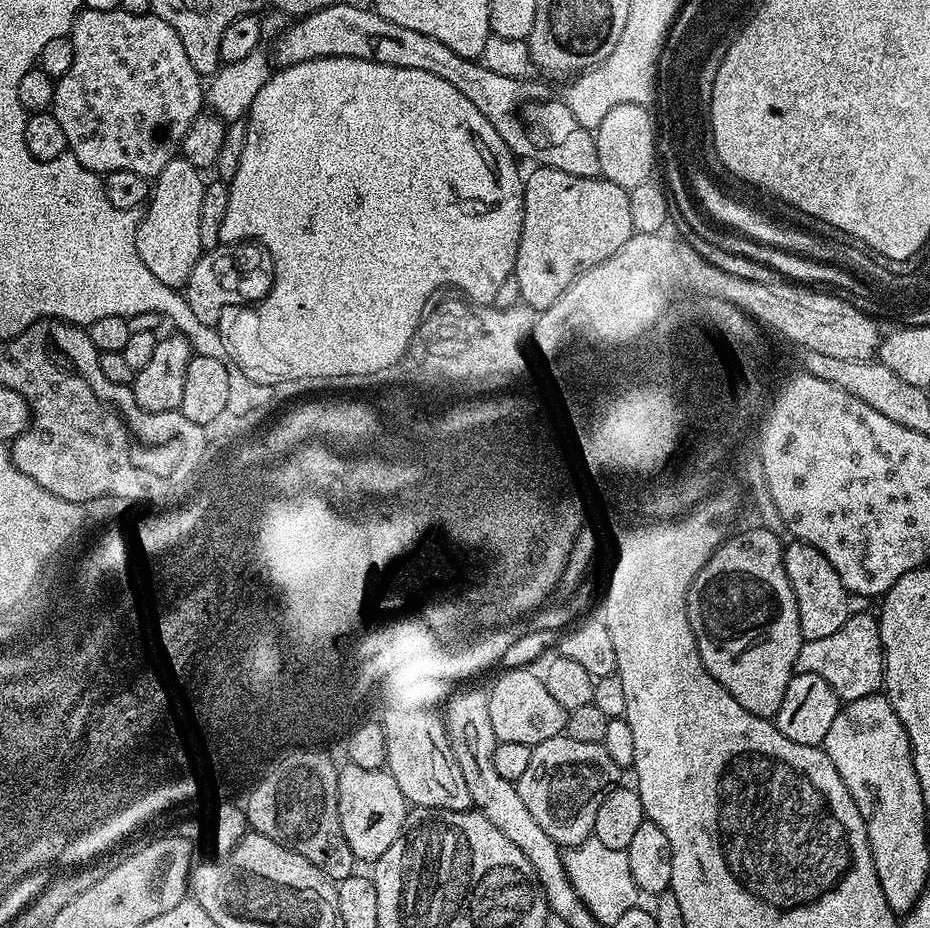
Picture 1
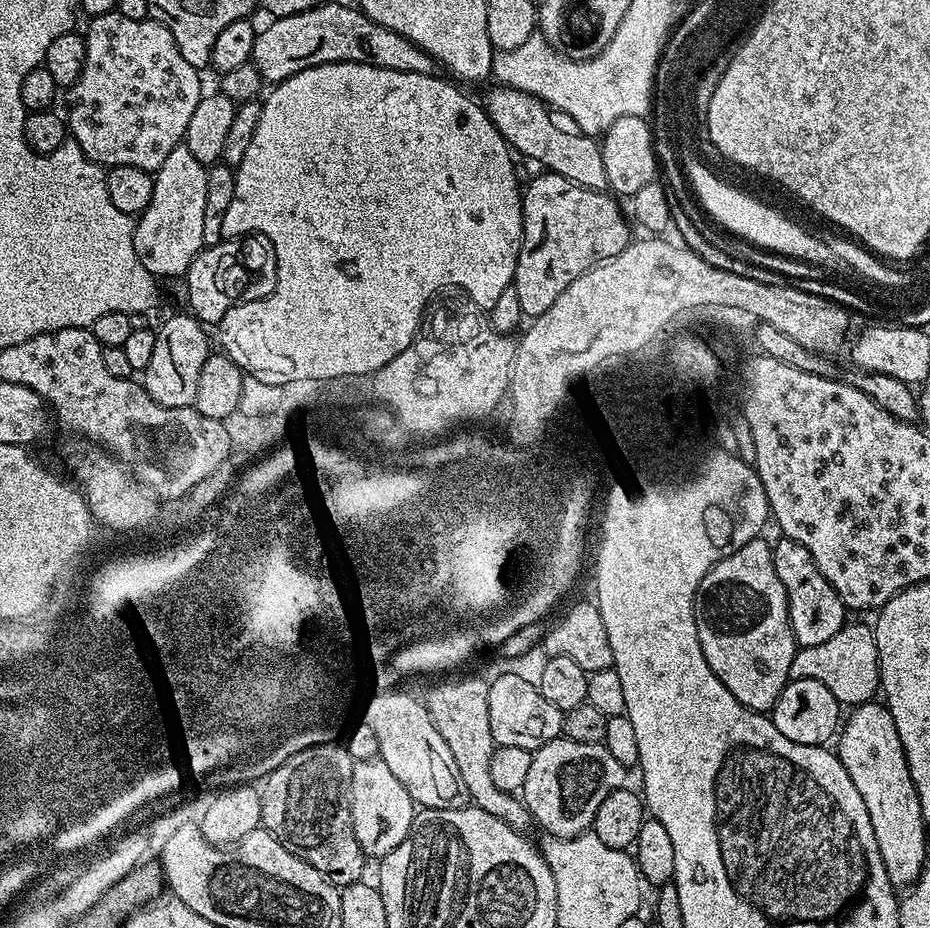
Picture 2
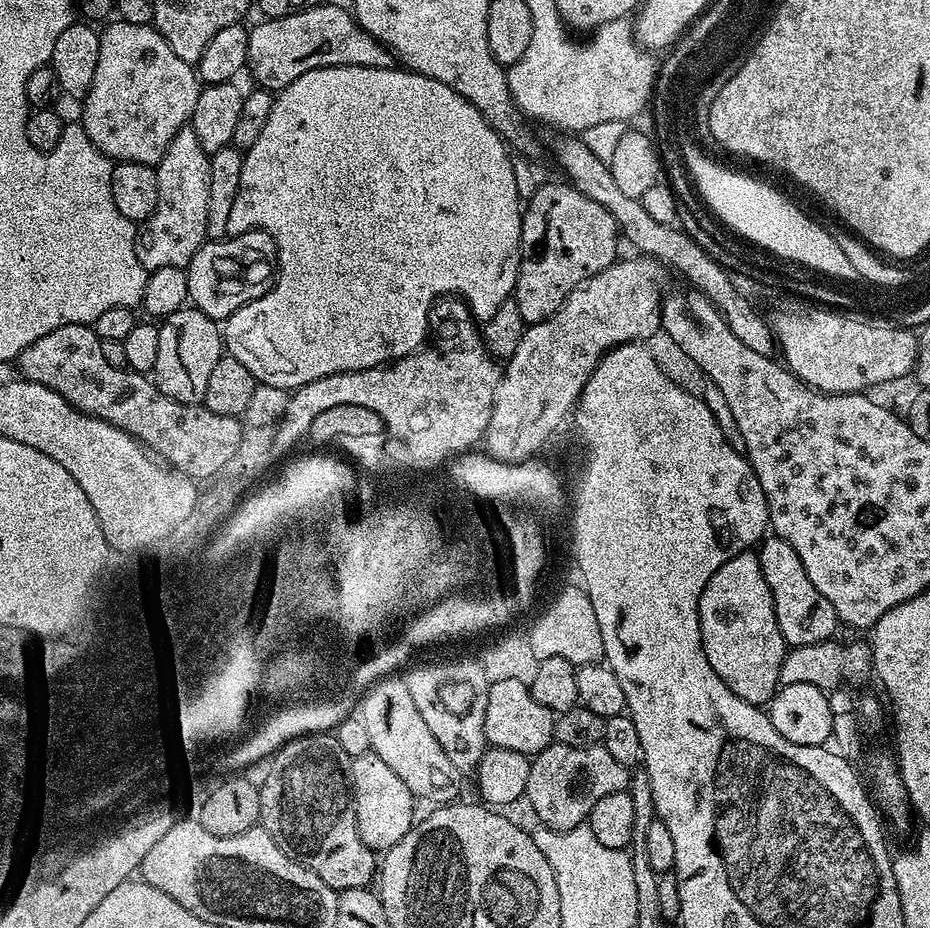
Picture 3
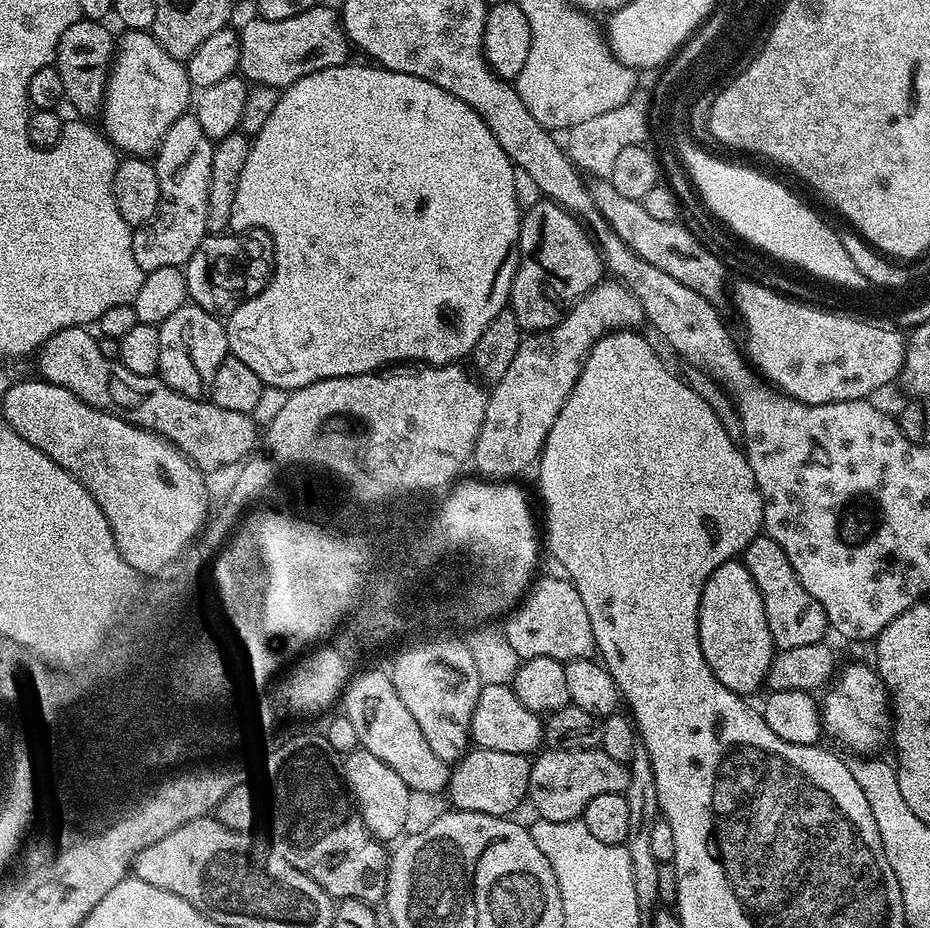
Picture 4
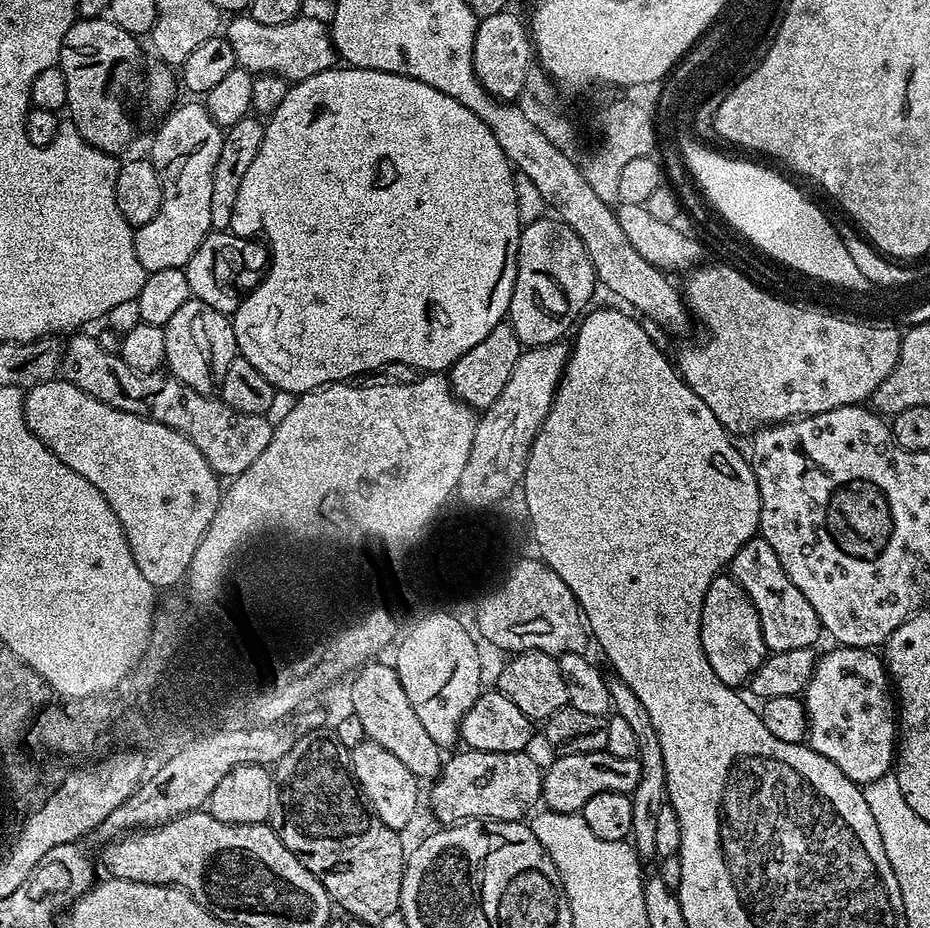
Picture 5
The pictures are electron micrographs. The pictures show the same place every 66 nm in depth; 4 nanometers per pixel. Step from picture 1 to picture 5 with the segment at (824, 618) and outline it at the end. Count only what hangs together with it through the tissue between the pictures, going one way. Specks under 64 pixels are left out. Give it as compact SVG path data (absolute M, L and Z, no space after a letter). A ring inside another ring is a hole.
M759 538L747 540L742 550L734 554L730 575L740 583L754 606L769 653L816 646L820 636L822 637L818 614L814 614L814 606L810 606L802 590L798 590L798 586L790 582L786 570L782 570L782 562L778 562L778 554L774 554L770 542Z

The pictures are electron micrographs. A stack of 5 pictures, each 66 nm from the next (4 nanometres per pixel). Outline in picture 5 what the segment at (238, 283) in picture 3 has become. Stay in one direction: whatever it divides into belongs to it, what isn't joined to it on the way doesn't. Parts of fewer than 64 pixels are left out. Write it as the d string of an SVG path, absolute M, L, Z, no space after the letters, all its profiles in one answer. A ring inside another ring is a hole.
M213 230L202 246L194 250L194 258L190 258L188 263L189 290L195 299L206 302L206 306L214 306L214 310L231 314L259 286L269 263L270 253L259 239L231 230Z

